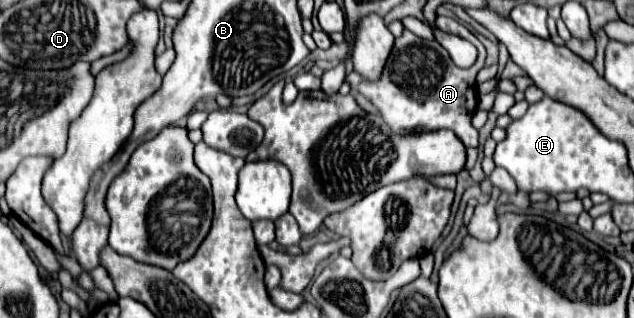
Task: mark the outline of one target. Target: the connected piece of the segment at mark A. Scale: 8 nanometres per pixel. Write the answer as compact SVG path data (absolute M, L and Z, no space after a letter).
M404 31L404 35L396 39L390 59L378 81L370 83L362 79L356 71L346 75L346 81L350 83L350 87L356 87L356 91L362 93L370 103L374 103L374 107L380 111L382 119L394 133L400 135L450 129L458 133L464 145L478 147L480 139L478 131L472 127L472 115L474 105L478 105L476 75L484 67L486 51L472 31L468 31L468 41L478 47L478 61L470 69L458 69L438 41L428 41L410 31Z

